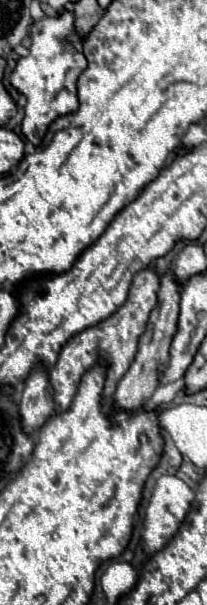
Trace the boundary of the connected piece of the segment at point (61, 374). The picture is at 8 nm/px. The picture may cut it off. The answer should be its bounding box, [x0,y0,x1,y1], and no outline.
[48,267,160,411]

